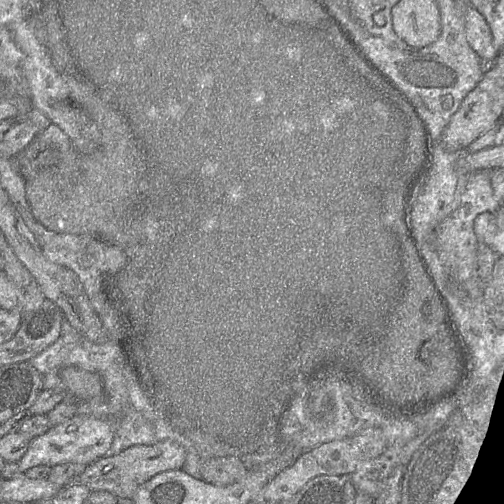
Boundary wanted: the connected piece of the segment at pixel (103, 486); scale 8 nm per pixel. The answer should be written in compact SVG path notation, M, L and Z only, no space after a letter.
M172 440L159 441L152 445L132 446L119 454L106 455L85 467L76 482L87 486L91 492L108 491L118 499L133 498L138 488L155 475L182 468L186 451L182 445Z

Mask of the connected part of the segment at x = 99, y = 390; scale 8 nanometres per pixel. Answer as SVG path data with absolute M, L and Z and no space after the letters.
M76 366L64 367L61 371L64 391L78 403L89 401L104 394L104 386L99 374Z

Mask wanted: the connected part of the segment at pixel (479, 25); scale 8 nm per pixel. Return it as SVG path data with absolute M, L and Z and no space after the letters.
M470 6L466 11L466 39L480 60L483 73L488 60L493 60L496 51L491 44L491 34L484 18Z

